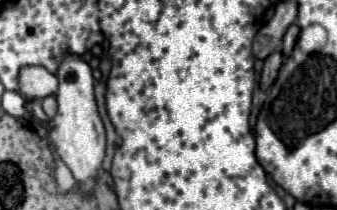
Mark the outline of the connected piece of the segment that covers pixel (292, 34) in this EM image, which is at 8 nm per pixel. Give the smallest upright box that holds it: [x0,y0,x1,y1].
[281,25,299,57]

